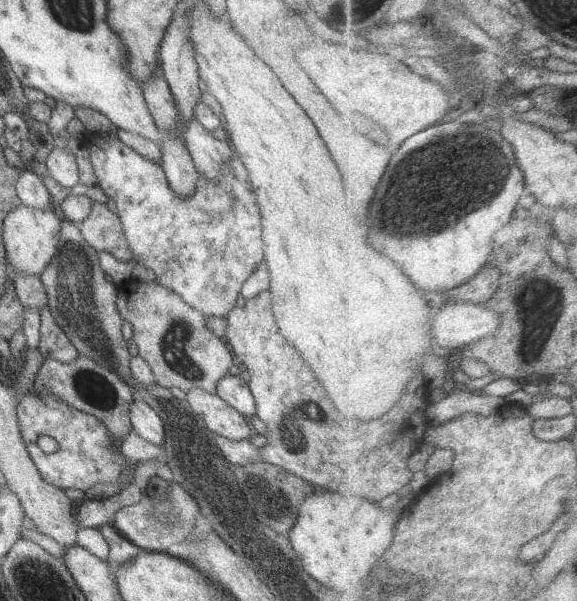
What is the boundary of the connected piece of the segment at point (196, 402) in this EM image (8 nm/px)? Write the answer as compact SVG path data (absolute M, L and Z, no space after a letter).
M193 388L186 392L190 409L198 414L204 425L213 434L231 441L243 441L252 437L255 430L251 420L242 416L235 408L223 401L217 394Z

